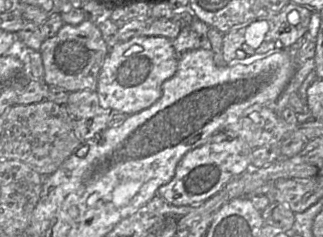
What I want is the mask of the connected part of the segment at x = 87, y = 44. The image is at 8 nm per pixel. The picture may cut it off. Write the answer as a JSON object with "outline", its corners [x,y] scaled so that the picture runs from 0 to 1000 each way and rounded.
{"outline":[[[263,80],[245,105],[198,101],[167,156],[136,169],[124,203],[136,283],[133,346],[211,388],[297,388],[307,308],[337,211],[297,97]]]}

